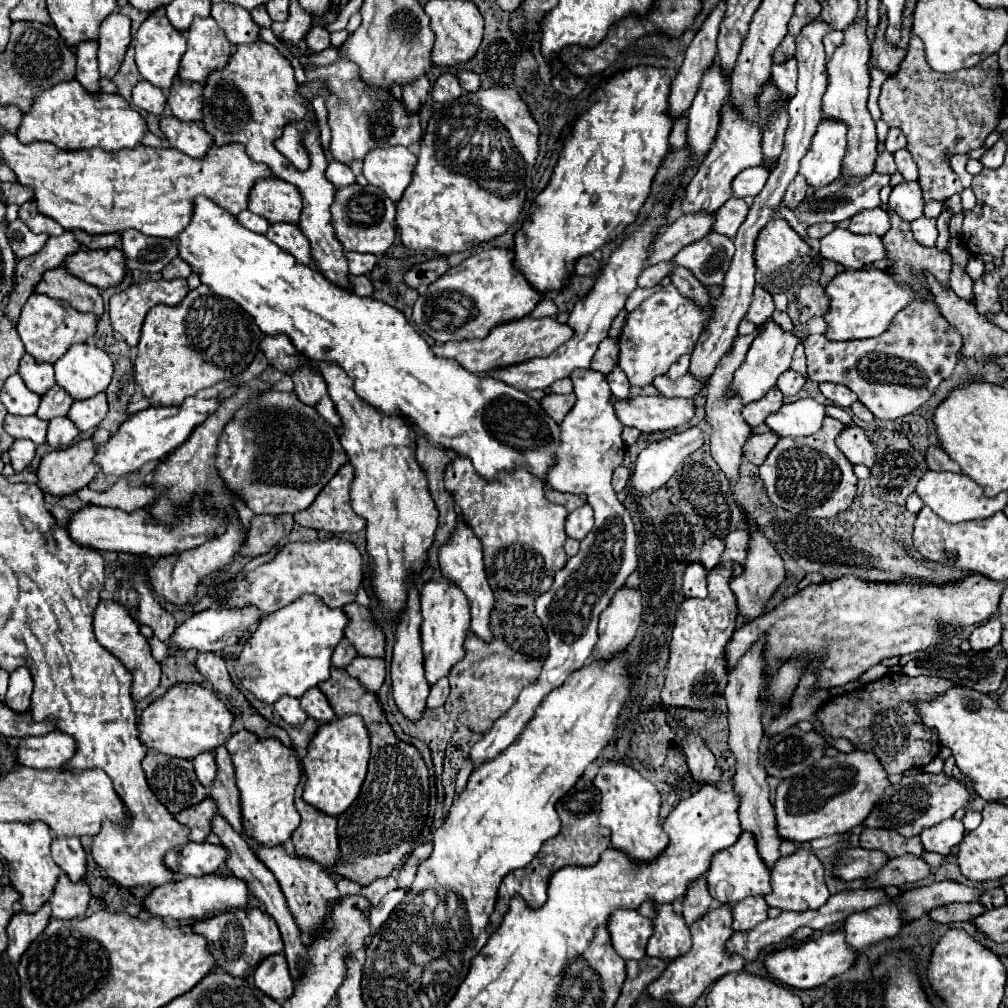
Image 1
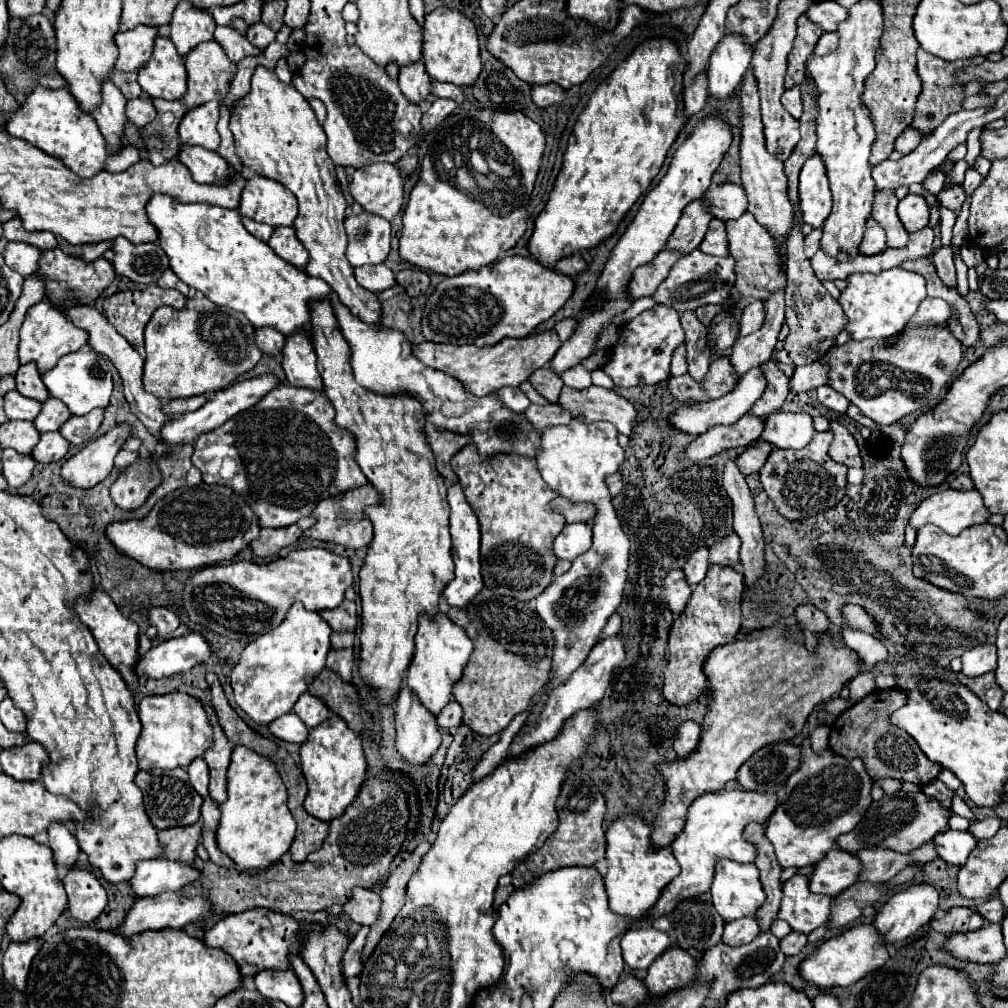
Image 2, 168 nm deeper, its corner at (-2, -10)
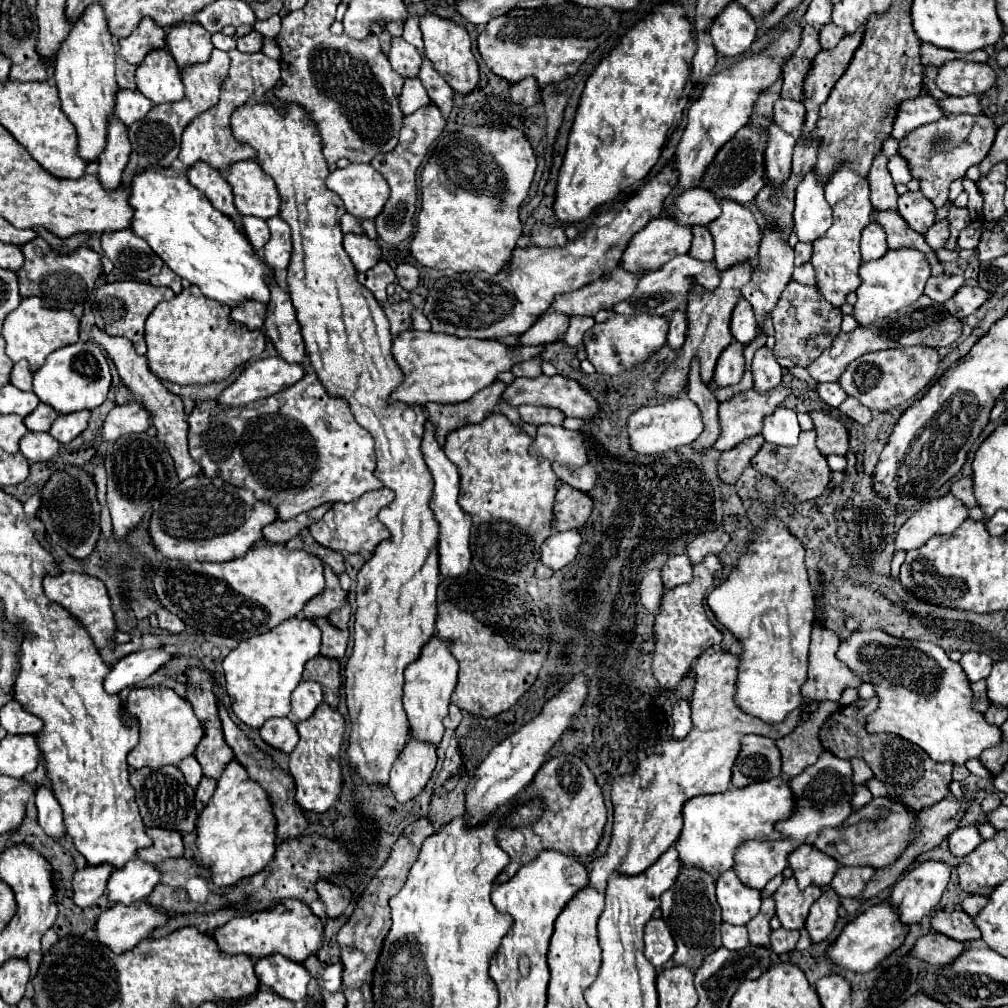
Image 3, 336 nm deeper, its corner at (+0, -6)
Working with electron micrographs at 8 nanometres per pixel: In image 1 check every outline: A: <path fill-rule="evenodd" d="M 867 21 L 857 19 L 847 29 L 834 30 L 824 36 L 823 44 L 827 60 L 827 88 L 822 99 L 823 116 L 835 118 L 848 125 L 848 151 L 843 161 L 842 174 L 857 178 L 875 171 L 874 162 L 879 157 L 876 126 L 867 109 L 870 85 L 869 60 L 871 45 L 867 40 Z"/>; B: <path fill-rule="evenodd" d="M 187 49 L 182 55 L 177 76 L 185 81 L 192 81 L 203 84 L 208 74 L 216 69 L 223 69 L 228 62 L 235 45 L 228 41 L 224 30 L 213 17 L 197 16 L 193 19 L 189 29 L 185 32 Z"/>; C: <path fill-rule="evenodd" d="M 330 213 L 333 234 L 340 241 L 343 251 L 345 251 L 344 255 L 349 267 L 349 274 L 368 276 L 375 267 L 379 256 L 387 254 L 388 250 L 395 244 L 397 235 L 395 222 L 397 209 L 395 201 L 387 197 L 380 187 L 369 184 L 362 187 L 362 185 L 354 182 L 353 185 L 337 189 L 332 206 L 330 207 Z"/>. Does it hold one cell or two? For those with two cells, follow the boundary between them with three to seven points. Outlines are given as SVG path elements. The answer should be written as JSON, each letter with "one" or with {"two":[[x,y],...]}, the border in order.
{"A":{"two":[[843,30],[842,43],[828,59]]},"B":"one","C":{"two":[[345,252],[347,250],[356,250],[358,252],[371,252],[378,256]]}}

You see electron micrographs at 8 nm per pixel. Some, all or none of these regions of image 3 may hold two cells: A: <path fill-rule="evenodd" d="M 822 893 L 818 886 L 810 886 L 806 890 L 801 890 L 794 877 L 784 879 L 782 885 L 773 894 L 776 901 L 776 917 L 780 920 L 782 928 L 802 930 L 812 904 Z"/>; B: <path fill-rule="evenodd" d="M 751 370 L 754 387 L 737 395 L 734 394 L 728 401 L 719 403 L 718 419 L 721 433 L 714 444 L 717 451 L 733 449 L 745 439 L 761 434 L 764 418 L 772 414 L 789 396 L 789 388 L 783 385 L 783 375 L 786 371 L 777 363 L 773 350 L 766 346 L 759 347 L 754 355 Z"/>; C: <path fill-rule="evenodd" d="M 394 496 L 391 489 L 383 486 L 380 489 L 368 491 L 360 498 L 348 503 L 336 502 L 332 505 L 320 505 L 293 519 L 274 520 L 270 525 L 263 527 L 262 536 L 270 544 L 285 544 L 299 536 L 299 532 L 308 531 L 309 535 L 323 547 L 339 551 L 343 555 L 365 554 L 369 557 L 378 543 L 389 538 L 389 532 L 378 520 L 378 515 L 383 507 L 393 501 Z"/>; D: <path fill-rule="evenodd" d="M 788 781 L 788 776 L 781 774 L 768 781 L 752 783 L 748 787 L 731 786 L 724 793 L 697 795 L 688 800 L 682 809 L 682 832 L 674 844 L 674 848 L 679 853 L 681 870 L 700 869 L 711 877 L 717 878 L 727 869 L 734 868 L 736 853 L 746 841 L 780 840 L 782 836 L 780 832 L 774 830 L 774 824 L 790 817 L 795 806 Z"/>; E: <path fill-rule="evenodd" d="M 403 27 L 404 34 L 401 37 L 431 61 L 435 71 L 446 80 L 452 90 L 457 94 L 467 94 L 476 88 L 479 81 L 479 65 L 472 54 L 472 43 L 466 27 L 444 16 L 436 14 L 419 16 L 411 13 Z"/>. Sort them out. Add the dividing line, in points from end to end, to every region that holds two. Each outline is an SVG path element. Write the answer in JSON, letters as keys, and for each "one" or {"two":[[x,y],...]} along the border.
{"A":"one","B":{"two":[[782,384],[778,384],[766,393],[757,392],[752,388]]},"C":{"two":[[332,505],[322,518],[313,522],[307,530]]},"D":"one","E":{"two":[[421,16],[419,19],[419,31],[423,42],[422,52]]}}

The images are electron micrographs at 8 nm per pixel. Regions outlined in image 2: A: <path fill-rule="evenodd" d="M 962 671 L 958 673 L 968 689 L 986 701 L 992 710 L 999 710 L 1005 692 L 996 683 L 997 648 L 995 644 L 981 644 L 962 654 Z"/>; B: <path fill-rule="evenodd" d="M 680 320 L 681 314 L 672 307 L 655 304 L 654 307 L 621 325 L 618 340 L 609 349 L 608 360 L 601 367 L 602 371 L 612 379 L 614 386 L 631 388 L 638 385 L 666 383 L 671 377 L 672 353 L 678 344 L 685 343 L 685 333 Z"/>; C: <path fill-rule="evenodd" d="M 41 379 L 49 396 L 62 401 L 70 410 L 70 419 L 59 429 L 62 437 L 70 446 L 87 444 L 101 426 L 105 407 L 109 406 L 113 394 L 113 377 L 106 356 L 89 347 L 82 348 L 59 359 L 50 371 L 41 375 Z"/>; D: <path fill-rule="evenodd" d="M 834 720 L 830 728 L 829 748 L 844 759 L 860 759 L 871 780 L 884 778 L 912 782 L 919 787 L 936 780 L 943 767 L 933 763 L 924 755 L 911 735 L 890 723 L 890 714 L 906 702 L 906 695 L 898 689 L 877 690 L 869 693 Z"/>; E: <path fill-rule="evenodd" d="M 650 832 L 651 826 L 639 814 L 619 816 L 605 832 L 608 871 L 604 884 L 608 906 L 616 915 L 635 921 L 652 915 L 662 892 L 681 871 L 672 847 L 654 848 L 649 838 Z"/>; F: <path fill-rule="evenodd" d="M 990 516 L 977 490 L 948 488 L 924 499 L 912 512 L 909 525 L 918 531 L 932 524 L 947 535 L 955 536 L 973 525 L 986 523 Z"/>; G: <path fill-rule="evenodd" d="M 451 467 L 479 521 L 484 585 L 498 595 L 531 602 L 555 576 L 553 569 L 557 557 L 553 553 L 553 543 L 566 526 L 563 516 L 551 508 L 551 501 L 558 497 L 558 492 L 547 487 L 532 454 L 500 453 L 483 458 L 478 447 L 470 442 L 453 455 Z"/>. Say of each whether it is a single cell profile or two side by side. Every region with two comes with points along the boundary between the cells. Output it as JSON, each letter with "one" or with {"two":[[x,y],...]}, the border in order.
{"A":{"two":[[960,672],[966,677],[977,677],[988,671],[994,672]]},"B":"one","C":{"two":[[103,410],[97,408],[90,410],[86,414],[71,416]]},"D":"one","E":"one","F":"one","G":"one"}

